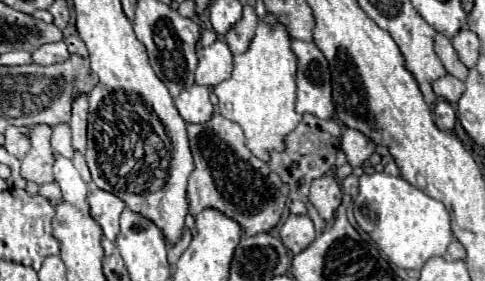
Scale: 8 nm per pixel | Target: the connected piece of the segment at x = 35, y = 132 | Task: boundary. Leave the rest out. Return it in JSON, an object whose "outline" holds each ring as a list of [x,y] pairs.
{"outline":[[[34,125],[30,131],[30,151],[22,159],[20,175],[26,181],[36,185],[52,183],[52,145],[50,145],[52,129],[48,125]]]}

